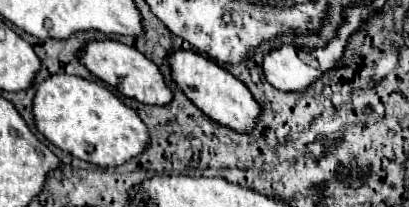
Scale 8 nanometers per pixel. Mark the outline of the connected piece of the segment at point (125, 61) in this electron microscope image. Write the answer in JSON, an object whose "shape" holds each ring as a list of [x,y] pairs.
{"shape":[[[90,40],[82,46],[78,52],[78,60],[82,66],[98,76],[108,86],[116,88],[120,94],[138,100],[142,104],[168,104],[172,100],[170,88],[164,84],[164,78],[154,62],[150,62],[144,54],[140,54],[136,48],[120,44],[116,40]]]}

